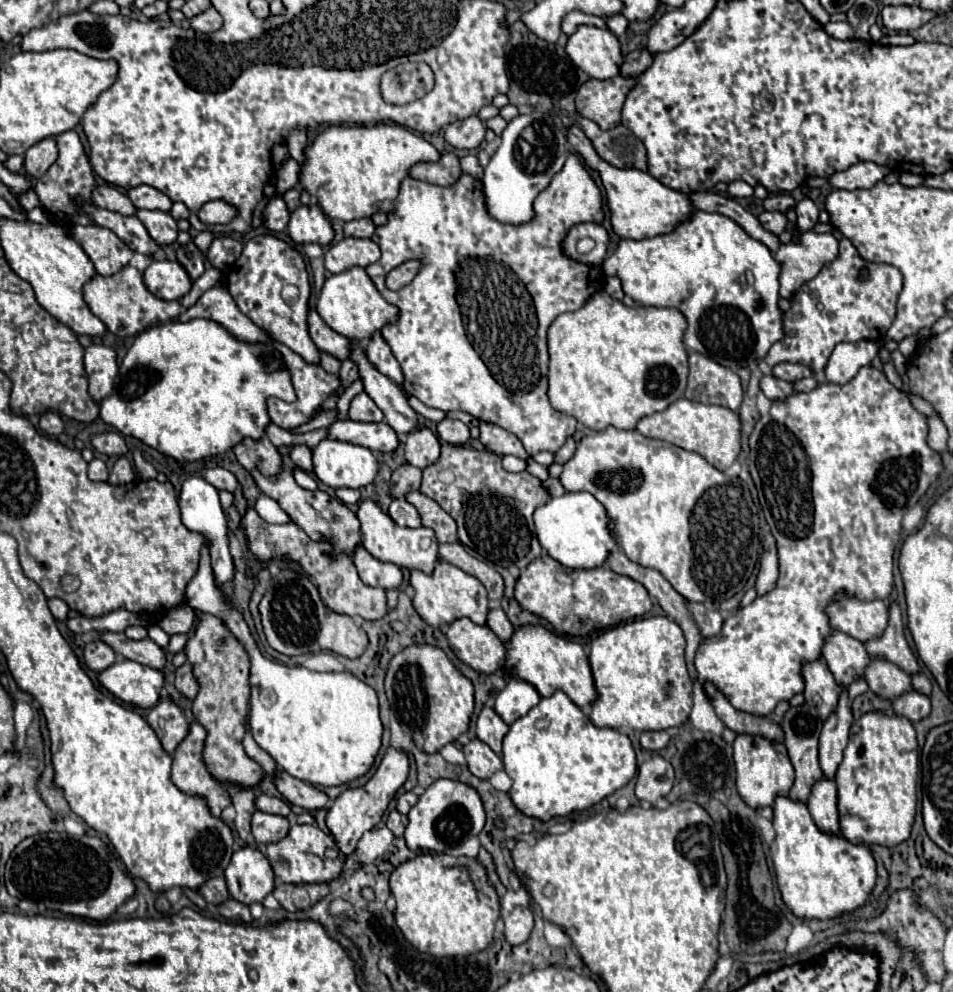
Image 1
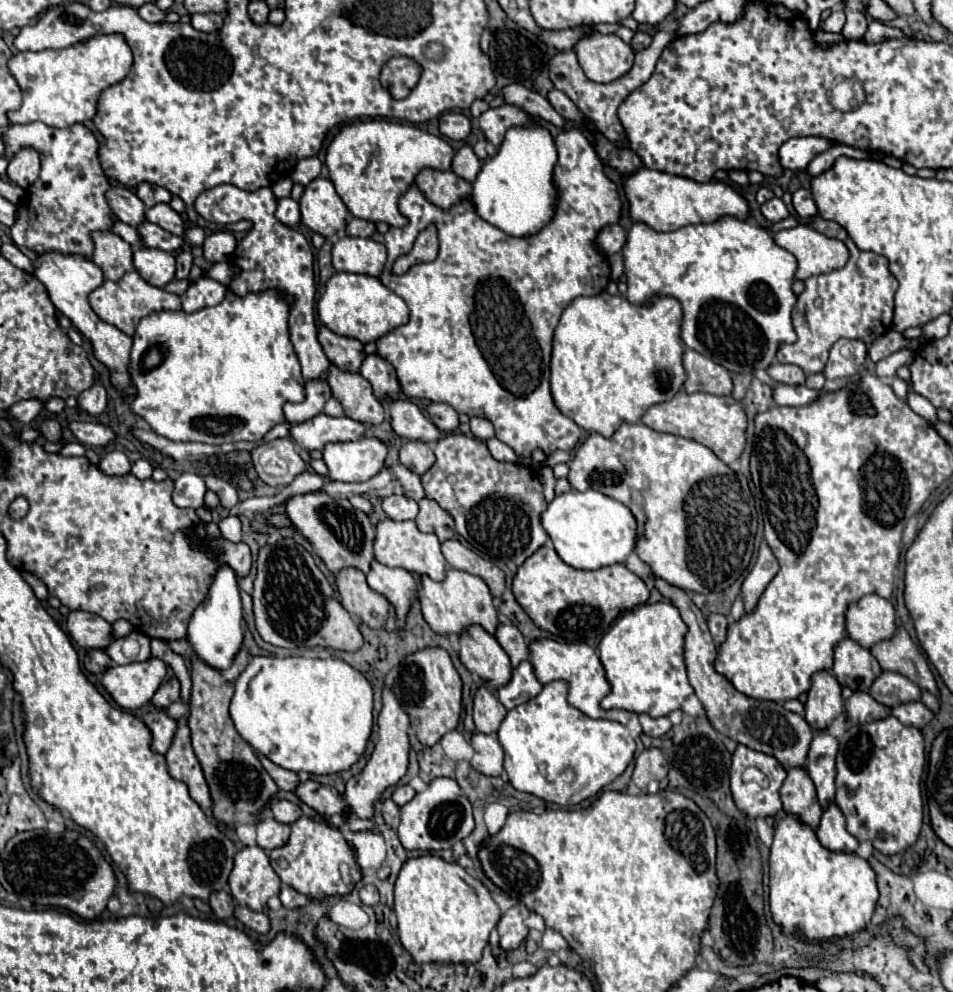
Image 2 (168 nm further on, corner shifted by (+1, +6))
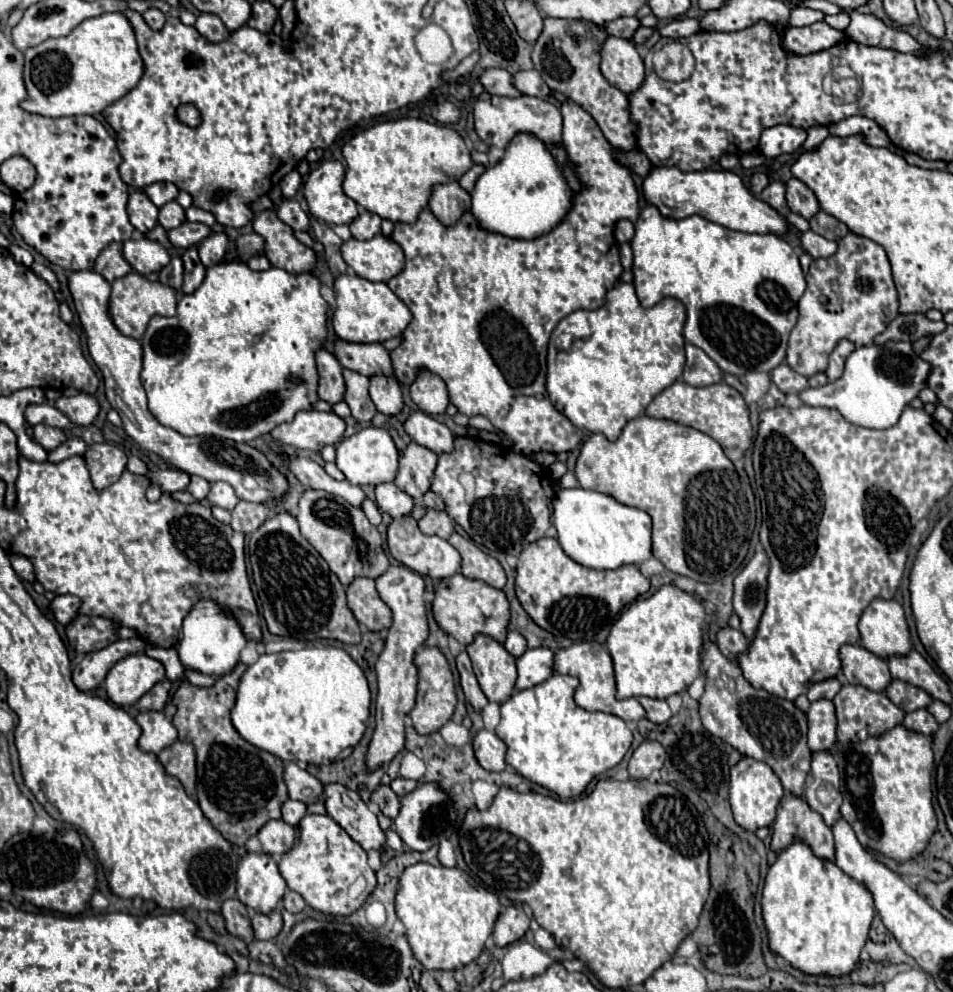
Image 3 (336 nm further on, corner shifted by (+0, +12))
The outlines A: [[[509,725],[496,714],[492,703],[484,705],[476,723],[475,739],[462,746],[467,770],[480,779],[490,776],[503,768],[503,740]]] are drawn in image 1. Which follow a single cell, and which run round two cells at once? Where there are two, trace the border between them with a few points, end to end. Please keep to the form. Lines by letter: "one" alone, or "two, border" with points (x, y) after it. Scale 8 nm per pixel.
A: two, border (477, 738), (487, 743), (500, 757)

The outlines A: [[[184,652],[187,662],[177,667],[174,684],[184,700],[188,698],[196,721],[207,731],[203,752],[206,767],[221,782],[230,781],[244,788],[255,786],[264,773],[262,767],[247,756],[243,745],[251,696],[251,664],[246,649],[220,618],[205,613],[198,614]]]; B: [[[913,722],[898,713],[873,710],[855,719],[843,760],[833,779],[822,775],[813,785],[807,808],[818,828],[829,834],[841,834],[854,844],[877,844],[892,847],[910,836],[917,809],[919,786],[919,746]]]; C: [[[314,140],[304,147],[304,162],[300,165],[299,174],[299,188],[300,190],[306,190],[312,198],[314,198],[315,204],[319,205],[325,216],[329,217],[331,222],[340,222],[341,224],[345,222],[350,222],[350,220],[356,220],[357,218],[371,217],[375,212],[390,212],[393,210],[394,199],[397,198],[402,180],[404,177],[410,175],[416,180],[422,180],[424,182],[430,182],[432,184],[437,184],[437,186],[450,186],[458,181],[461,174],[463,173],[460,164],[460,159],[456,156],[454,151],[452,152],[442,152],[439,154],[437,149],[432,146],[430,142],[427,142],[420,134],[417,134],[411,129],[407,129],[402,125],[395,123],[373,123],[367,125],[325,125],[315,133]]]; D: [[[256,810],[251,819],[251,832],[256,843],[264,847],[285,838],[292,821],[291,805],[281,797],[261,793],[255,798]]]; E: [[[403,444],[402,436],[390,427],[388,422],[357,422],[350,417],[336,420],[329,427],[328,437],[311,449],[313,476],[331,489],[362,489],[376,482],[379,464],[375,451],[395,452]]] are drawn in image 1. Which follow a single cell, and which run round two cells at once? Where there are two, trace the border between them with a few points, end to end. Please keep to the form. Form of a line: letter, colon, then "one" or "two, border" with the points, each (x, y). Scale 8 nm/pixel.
A: two, border (187, 660), (192, 666), (193, 675), (198, 682), (197, 694), (191, 702)
B: two, border (834, 778), (838, 825), (841, 833)
C: two, border (440, 154), (434, 161), (416, 162), (408, 170), (409, 174)
D: two, border (256, 809), (273, 813), (289, 817)
E: two, border (328, 437), (363, 445), (373, 452)

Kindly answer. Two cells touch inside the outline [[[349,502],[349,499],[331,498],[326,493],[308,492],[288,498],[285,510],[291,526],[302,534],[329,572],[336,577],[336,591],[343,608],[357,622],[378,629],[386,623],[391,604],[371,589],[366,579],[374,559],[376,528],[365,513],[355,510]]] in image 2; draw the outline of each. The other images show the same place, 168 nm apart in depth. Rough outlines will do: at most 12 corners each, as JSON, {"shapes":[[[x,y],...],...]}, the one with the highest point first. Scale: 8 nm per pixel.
{"shapes":[[[288,498],[291,526],[335,577],[367,575],[376,528],[349,499]],[[357,568],[336,576],[338,599],[359,623],[384,626],[391,604]]]}

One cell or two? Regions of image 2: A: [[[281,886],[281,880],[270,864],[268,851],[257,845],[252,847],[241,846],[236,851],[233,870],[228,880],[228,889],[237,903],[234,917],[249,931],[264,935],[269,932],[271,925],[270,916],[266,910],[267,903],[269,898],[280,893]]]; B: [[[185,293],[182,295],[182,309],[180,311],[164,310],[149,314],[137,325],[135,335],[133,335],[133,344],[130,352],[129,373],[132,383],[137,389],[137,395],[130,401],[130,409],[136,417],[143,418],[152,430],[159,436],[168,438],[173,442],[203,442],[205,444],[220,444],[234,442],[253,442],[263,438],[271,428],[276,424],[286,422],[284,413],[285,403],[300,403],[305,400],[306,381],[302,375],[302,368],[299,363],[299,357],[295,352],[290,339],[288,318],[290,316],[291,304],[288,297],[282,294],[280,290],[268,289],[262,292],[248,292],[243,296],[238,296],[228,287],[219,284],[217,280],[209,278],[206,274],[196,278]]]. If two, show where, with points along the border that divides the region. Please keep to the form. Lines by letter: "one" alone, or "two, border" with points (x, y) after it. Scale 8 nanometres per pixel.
A: two, border (237, 904), (247, 905), (257, 911), (265, 910)
B: two, border (228, 289), (222, 299), (214, 305), (205, 305), (190, 312), (184, 311), (182, 308)

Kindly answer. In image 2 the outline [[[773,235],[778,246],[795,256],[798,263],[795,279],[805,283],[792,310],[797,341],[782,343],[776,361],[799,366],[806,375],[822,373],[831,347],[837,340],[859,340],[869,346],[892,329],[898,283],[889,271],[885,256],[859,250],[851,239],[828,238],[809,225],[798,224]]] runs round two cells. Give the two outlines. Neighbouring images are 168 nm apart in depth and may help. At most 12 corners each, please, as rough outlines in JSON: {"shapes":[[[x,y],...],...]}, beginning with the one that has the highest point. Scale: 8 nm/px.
{"shapes":[[[798,224],[773,235],[795,256],[795,279],[837,270],[844,241]],[[851,239],[845,266],[804,280],[797,341],[776,361],[823,372],[837,340],[892,329],[887,258]]]}

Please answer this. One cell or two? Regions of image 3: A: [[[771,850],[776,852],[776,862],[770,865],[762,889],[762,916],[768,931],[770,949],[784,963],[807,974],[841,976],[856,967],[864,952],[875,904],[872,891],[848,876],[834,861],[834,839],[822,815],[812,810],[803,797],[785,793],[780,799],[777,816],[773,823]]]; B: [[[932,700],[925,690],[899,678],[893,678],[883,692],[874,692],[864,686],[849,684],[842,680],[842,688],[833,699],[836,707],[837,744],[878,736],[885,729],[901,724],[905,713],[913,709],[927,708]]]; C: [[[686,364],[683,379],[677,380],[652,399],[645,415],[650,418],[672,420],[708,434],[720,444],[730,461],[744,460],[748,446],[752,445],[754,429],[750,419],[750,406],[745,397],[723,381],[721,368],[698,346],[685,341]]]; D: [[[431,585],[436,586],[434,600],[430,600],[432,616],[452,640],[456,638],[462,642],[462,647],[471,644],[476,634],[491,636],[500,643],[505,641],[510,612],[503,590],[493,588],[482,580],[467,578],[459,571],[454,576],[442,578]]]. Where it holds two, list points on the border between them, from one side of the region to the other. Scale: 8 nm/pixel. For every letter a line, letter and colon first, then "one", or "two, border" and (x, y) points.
A: two, border (776, 853), (796, 836), (800, 836), (819, 856), (825, 856), (833, 861)
B: two, border (884, 691), (894, 703), (905, 712)
C: two, border (681, 380), (697, 386), (723, 381)
D: one

